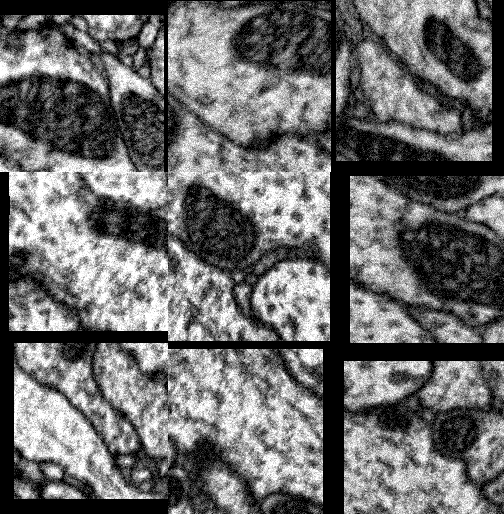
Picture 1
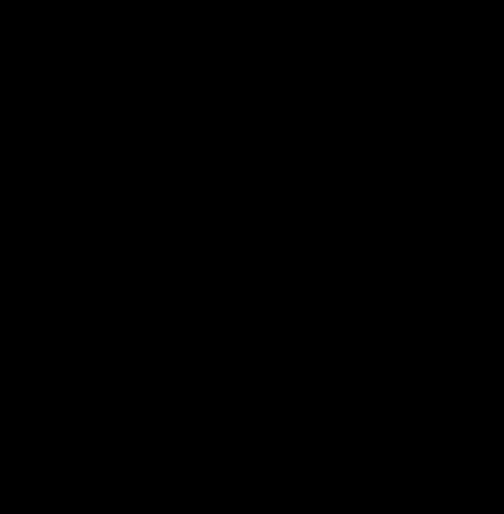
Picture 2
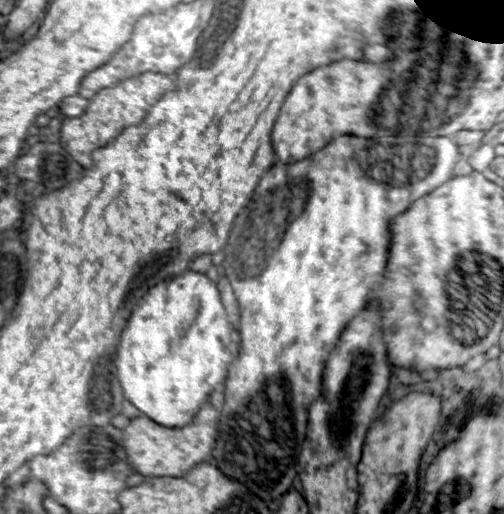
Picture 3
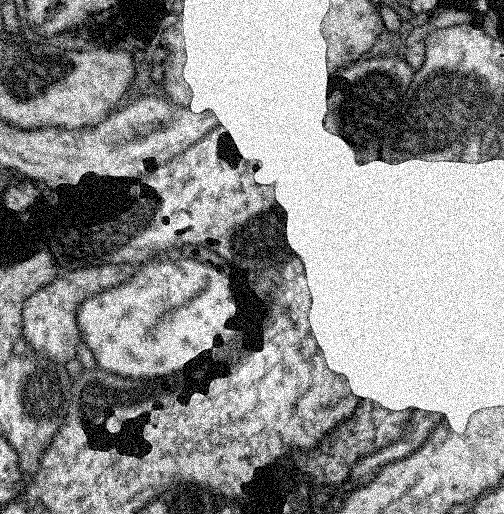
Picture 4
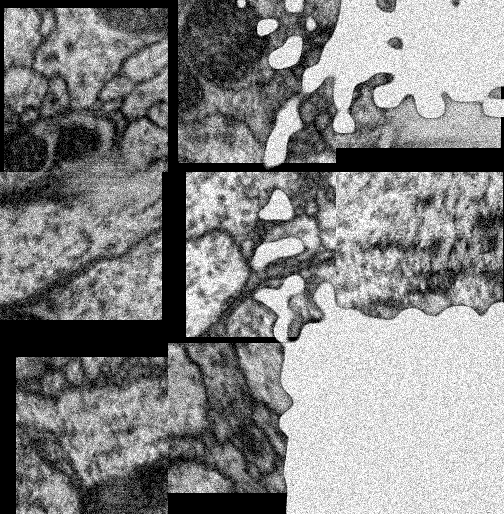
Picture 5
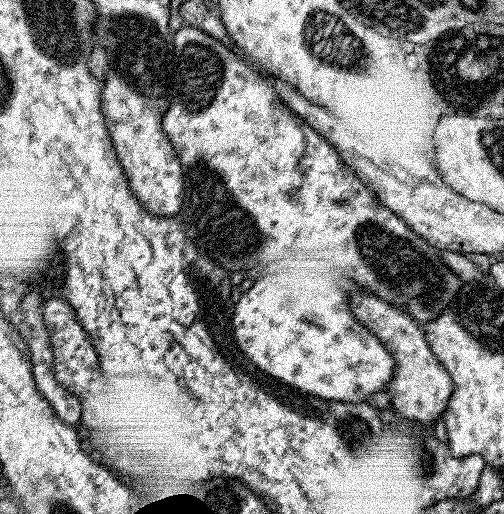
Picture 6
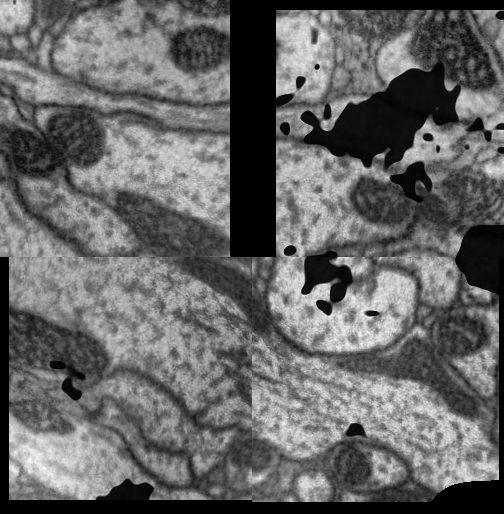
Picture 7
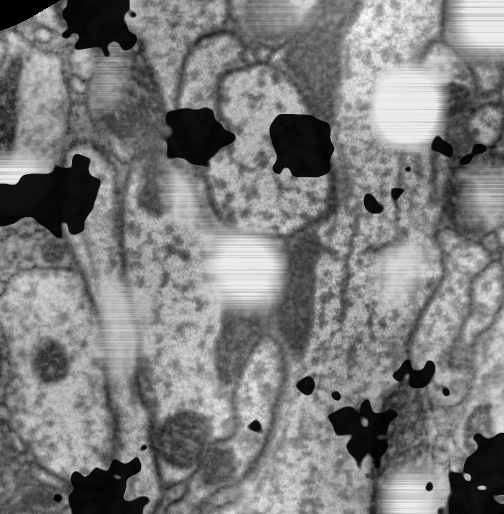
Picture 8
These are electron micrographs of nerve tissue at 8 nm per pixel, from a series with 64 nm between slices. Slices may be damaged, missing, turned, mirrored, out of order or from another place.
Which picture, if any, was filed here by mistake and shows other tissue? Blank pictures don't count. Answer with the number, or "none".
5

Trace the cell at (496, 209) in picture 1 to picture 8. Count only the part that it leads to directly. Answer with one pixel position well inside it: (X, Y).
(84, 60)

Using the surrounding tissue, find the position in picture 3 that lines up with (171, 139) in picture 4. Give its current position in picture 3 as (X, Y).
(350, 351)

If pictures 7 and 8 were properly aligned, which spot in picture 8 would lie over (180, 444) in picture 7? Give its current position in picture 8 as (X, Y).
(465, 285)

